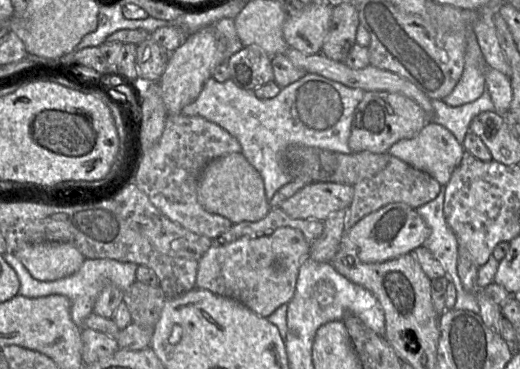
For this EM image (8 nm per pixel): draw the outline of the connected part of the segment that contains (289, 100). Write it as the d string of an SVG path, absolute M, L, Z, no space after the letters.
M306 73L298 81L283 87L274 98L260 99L255 95L254 90L238 87L231 78L220 83L210 77L197 98L184 106L180 114L203 117L219 125L236 138L241 145L241 153L263 178L266 198L270 202L282 186L293 180L292 176L282 168L282 153L287 147L299 145L343 154L352 153L348 140L355 110L364 94L365 91L362 89L348 87L318 74Z

